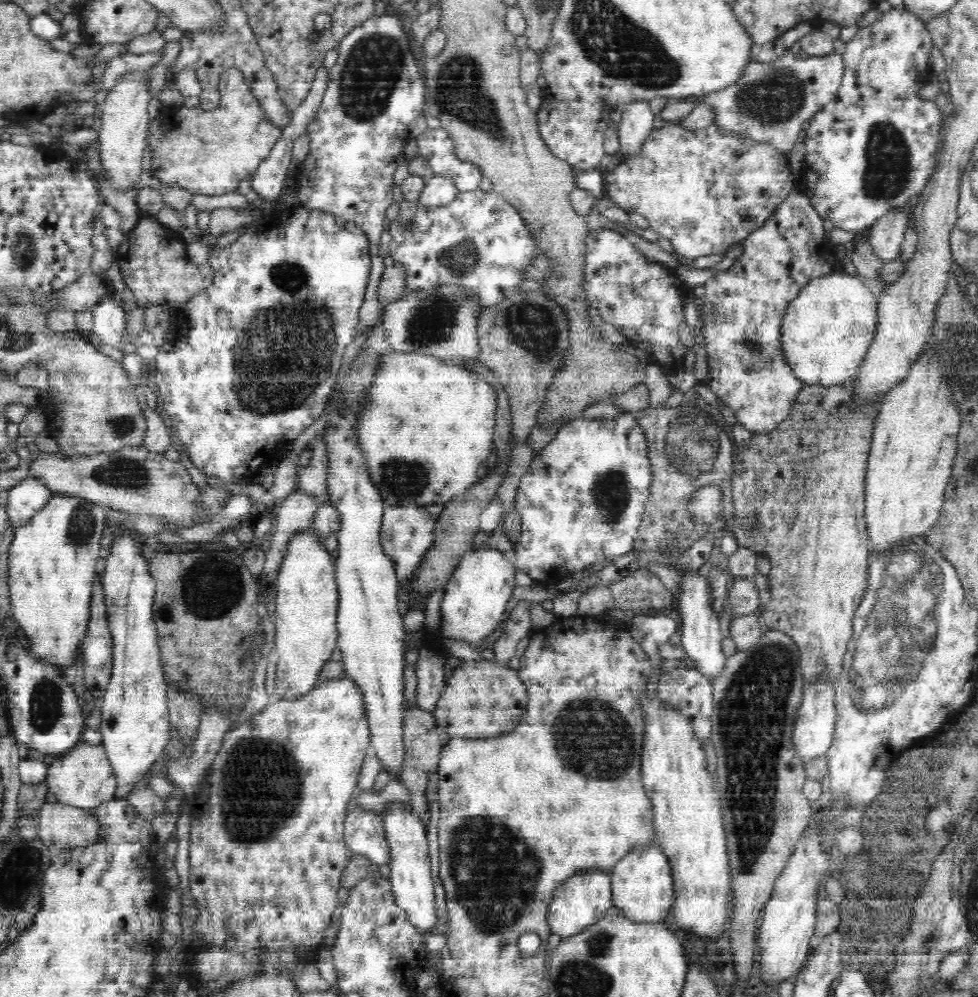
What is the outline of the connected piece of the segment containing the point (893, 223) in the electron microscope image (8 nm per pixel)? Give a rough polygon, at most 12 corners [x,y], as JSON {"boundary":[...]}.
{"boundary":[[908,210],[880,216],[865,232],[884,262],[898,259]]}

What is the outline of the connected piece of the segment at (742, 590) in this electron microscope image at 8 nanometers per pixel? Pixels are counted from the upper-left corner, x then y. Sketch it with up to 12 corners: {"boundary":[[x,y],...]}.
{"boundary":[[732,579],[726,597],[733,618],[759,612],[757,586]]}

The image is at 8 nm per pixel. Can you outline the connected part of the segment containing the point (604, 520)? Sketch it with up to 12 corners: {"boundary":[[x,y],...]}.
{"boundary":[[633,413],[574,418],[517,490],[544,586],[634,549],[653,472]]}

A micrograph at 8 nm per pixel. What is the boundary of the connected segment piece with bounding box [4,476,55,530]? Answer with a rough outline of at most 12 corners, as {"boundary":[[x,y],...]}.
{"boundary":[[33,476],[9,490],[10,526],[18,530],[54,492]]}

